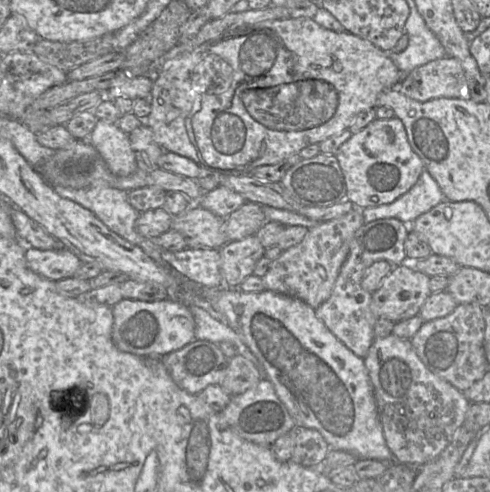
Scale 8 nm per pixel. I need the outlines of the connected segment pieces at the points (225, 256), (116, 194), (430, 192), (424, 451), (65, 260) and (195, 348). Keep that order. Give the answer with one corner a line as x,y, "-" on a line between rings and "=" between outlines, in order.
256,235
228,242
220,250
223,288
236,289
253,273
257,261
264,256
265,248
=
90,185
88,187
79,189
65,186
53,187
60,196
77,202
81,206
87,208
110,230
130,243
139,246
156,263
165,265
161,255
162,249
156,244
155,239
146,238
139,234
135,229
135,222
142,212
138,212
131,206
127,198
128,192
104,185
=
424,169
417,182
395,201
377,207
367,207
361,209
361,212
365,223
383,218
396,218
409,225
443,200
445,197
437,182
=
393,334
375,339
364,363
394,461
423,464
436,459
464,424
471,403
463,392
433,374
416,354
410,339
=
27,246
25,258
33,272
53,281
73,277
83,263
72,251
62,246
53,250
=
193,340
161,359
173,381
191,394
219,384
229,363
219,344
206,340

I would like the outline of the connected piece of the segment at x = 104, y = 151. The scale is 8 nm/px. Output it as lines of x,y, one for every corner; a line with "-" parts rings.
97,120
87,140
97,149
107,167
114,175
125,177
132,174
138,168
135,154
131,148
129,134
123,132
116,123

